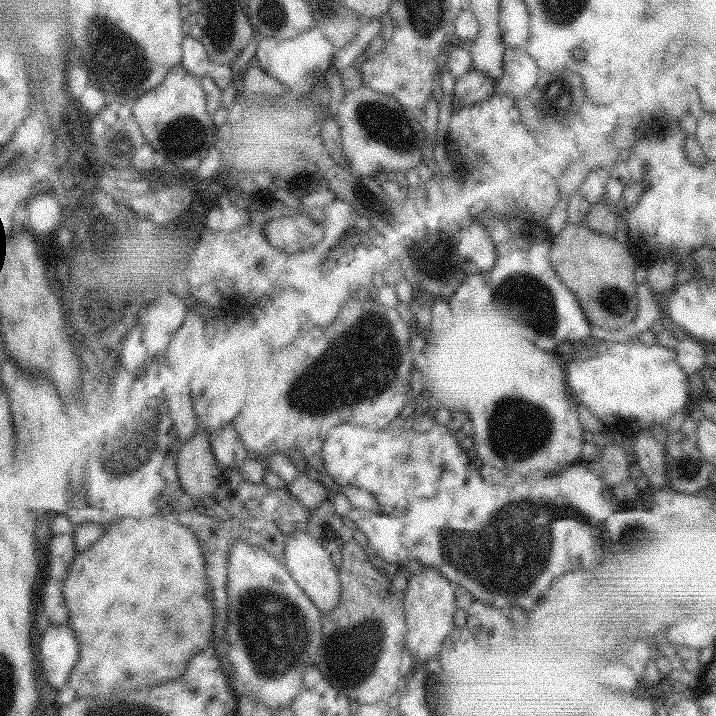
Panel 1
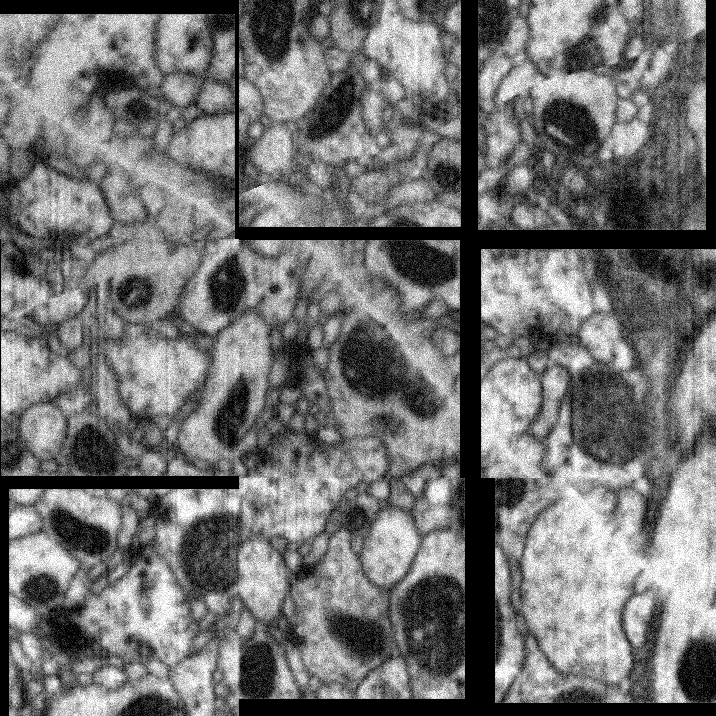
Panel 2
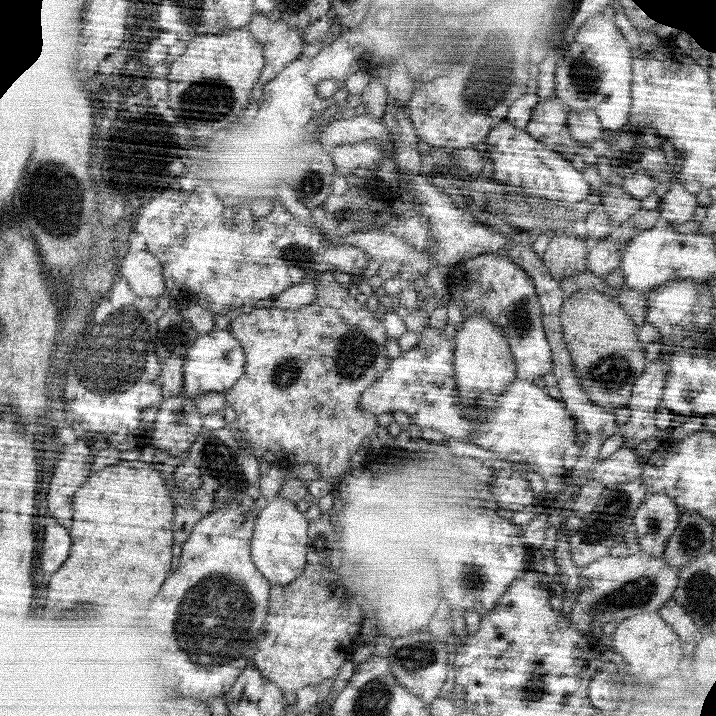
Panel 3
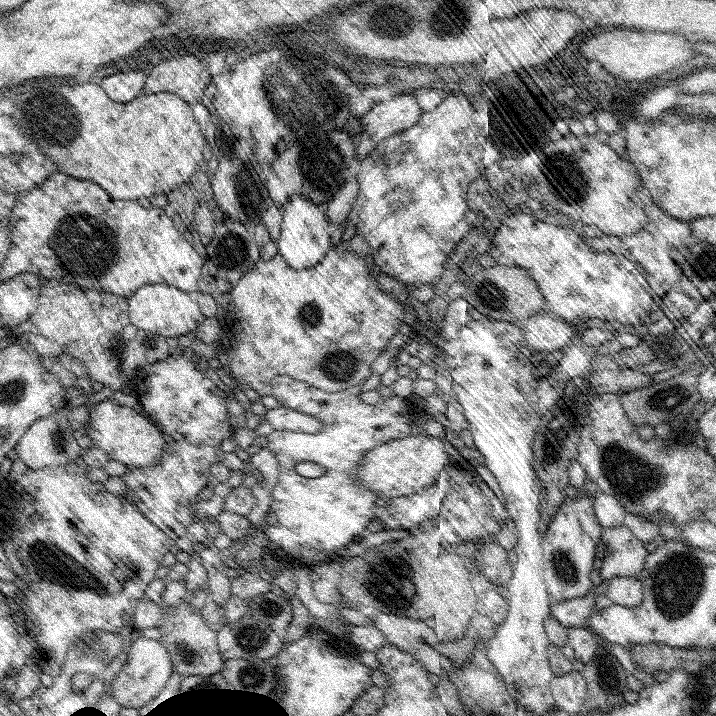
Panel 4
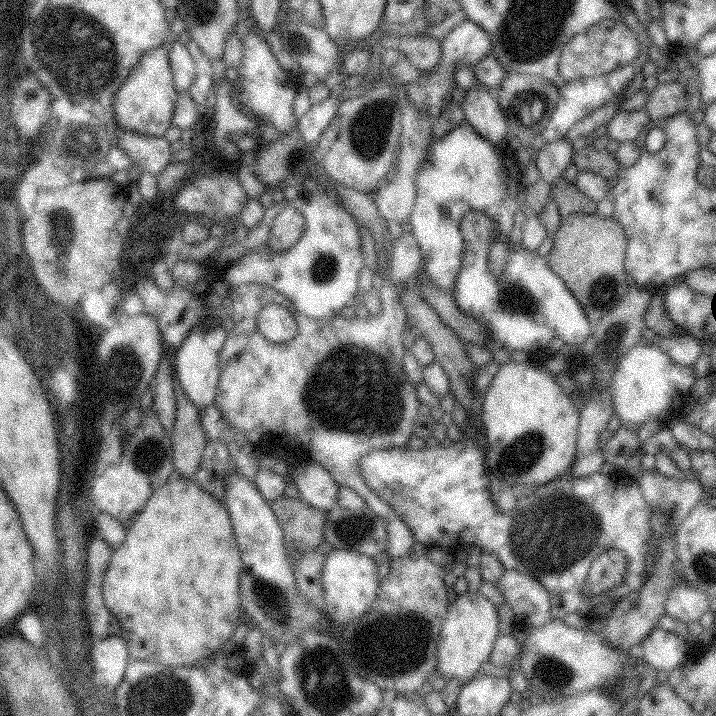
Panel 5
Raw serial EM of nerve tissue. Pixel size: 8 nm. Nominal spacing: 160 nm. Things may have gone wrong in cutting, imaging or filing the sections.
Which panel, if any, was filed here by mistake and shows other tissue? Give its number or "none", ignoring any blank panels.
none

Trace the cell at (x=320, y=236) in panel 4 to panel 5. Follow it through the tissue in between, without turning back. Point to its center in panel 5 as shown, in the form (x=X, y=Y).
(x=196, y=359)

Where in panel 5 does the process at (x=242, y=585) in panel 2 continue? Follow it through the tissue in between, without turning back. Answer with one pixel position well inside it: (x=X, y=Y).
(x=467, y=631)

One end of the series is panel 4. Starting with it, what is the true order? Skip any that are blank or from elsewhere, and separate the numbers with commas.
4, 3, 2, 1, 5

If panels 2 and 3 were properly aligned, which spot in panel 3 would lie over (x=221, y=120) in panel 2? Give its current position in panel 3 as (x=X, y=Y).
(x=532, y=149)

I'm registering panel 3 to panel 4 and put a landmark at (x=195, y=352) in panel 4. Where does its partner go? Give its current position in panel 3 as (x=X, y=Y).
(x=323, y=500)

